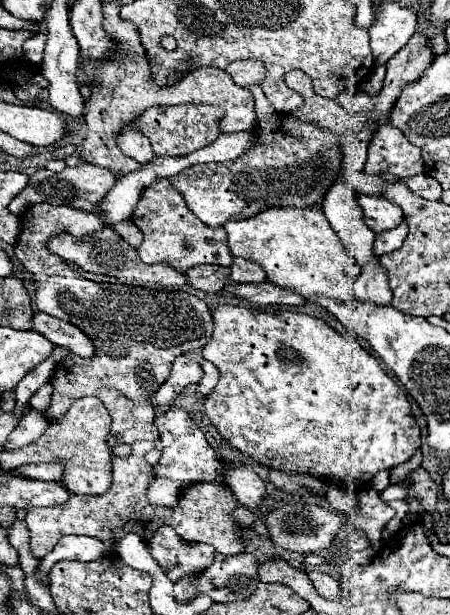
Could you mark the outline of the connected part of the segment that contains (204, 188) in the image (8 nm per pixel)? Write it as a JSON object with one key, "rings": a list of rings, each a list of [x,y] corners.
{"rings":[[[272,114],[268,122],[258,124],[252,132],[258,132],[258,136],[266,140],[262,148],[250,148],[246,156],[228,160],[226,164],[196,164],[168,178],[170,184],[184,196],[188,208],[208,226],[222,226],[232,218],[250,218],[270,206],[320,206],[326,190],[340,178],[344,158],[340,136],[318,126],[306,126],[306,122],[292,120],[286,114]]]}

